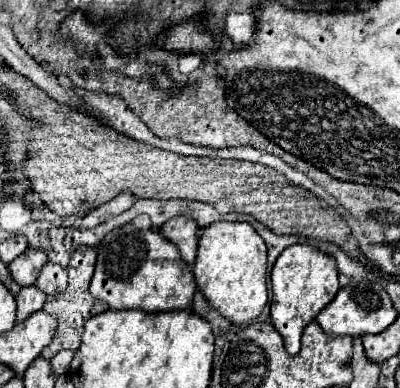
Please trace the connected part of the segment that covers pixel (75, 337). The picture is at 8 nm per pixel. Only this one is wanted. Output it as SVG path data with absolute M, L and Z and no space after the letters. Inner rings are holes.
M77 248L73 254L71 254L71 260L69 260L69 284L65 288L65 292L61 292L59 296L47 296L45 300L45 306L43 310L45 312L51 312L53 316L57 316L59 320L59 328L57 328L57 334L55 338L51 340L49 346L45 346L41 350L41 356L43 358L53 358L59 350L77 350L81 346L81 336L83 336L83 324L85 320L89 320L91 316L95 314L101 314L103 310L107 310L109 306L105 302L99 302L97 298L91 296L89 292L89 282L91 282L91 276L93 276L93 270L95 270L95 260L97 260L97 254L93 248Z

